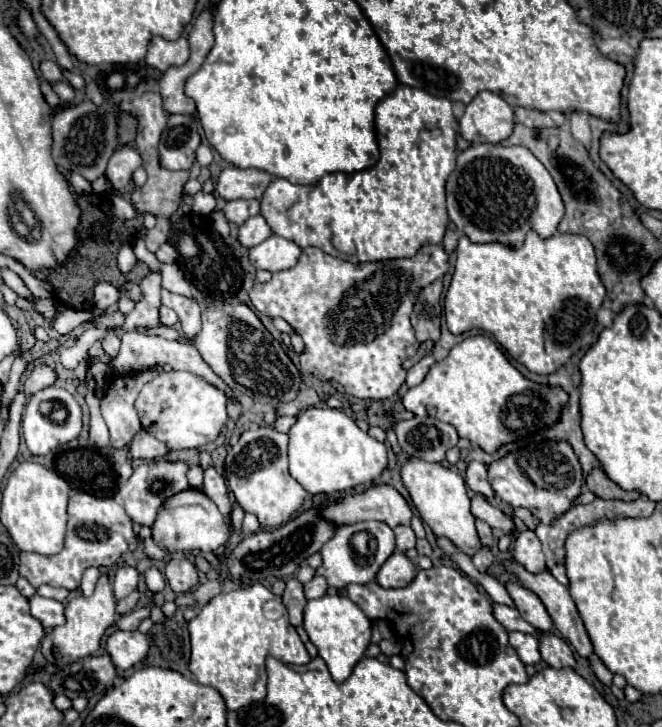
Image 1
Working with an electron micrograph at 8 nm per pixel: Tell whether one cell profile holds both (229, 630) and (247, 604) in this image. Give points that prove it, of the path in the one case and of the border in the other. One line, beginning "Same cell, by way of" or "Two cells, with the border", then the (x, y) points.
Same cell, by way of (235, 613)

